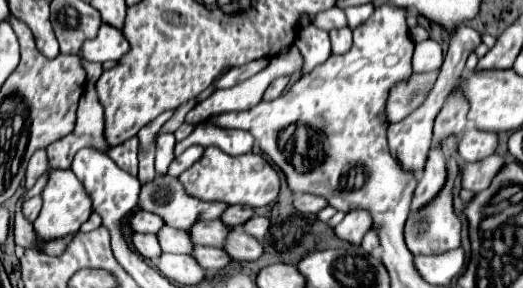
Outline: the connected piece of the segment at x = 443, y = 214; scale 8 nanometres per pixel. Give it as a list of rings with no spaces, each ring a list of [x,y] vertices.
[[[449,137],[449,141],[445,141],[445,145],[449,149],[449,157],[447,157],[449,181],[445,181],[445,189],[441,189],[441,193],[437,193],[437,197],[429,205],[425,205],[425,209],[411,213],[405,223],[405,243],[413,255],[435,255],[435,253],[443,253],[445,249],[455,249],[461,245],[461,241],[459,241],[461,219],[453,211],[453,185],[459,175],[459,165],[457,165],[459,137]]]

